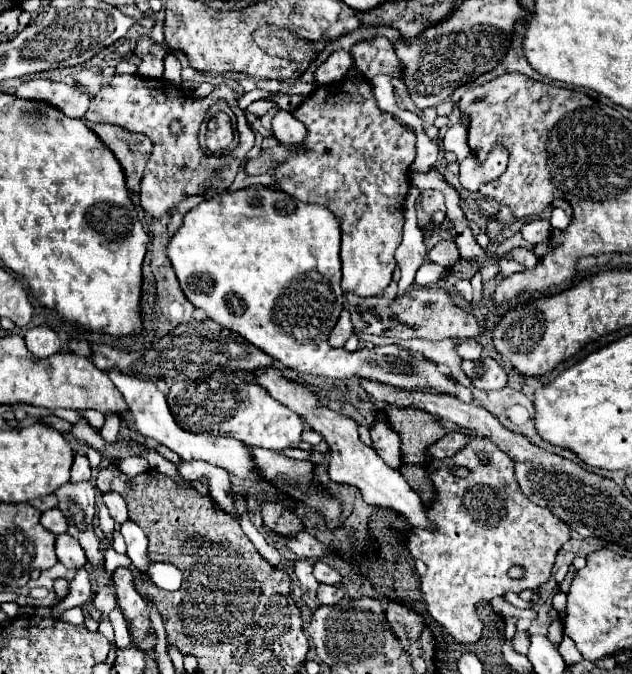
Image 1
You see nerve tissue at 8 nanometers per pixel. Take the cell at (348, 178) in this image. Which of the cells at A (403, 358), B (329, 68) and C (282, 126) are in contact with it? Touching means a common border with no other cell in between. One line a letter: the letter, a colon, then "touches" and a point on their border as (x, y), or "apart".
A: touches (312, 203)
B: touches (333, 81)
C: touches (303, 124)

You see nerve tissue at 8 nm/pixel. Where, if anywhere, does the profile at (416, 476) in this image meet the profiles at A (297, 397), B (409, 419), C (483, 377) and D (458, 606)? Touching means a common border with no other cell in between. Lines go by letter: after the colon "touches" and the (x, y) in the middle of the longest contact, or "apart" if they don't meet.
A: touches (410, 486)
B: touches (409, 464)
C: apart
D: touches (432, 486)

